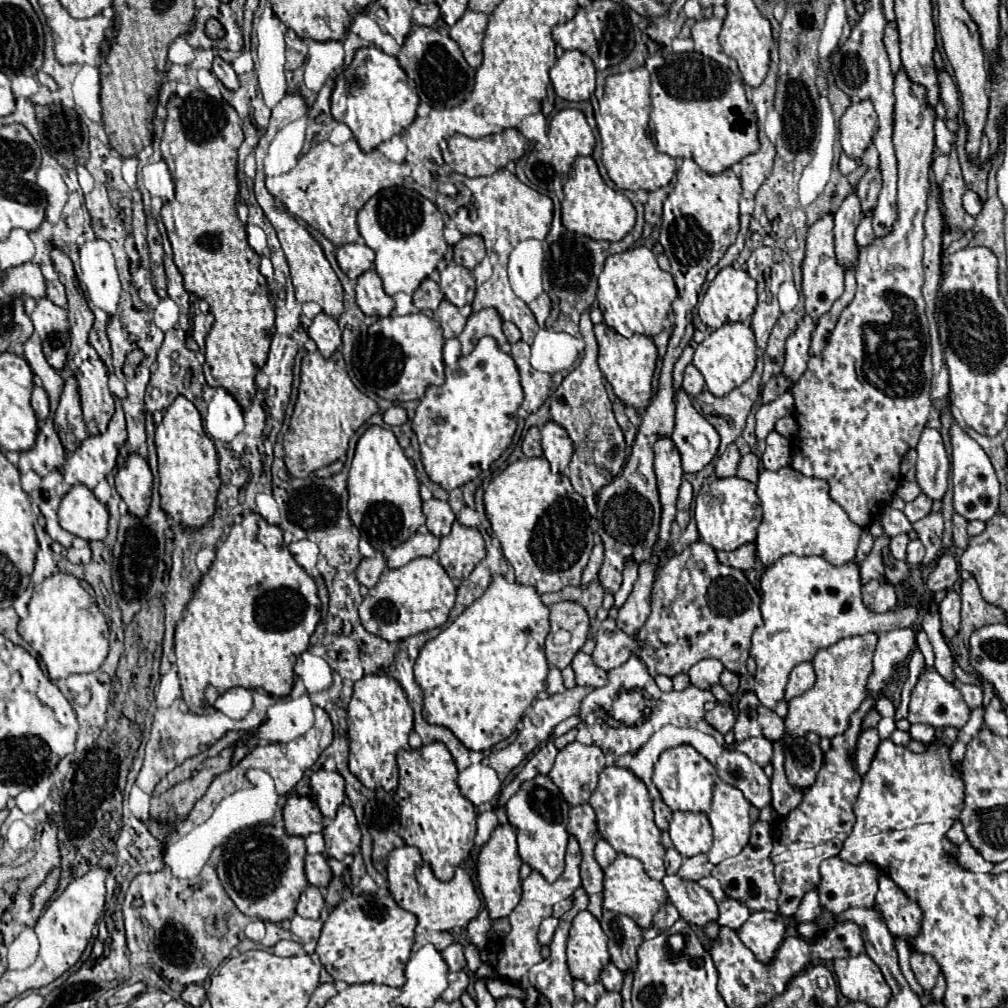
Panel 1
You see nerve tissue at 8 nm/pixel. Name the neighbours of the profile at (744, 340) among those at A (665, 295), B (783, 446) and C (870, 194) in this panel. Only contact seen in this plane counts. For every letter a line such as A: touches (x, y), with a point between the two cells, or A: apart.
A: apart
B: apart
C: apart

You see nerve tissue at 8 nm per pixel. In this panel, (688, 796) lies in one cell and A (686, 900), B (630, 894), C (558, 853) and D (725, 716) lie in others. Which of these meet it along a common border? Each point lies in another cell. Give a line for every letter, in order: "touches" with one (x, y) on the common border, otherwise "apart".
A: apart
B: apart
C: apart
D: apart

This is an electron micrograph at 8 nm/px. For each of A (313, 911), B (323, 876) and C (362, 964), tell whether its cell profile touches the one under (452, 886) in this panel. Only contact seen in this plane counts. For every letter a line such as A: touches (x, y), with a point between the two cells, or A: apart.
A: apart
B: apart
C: touches (406, 911)

